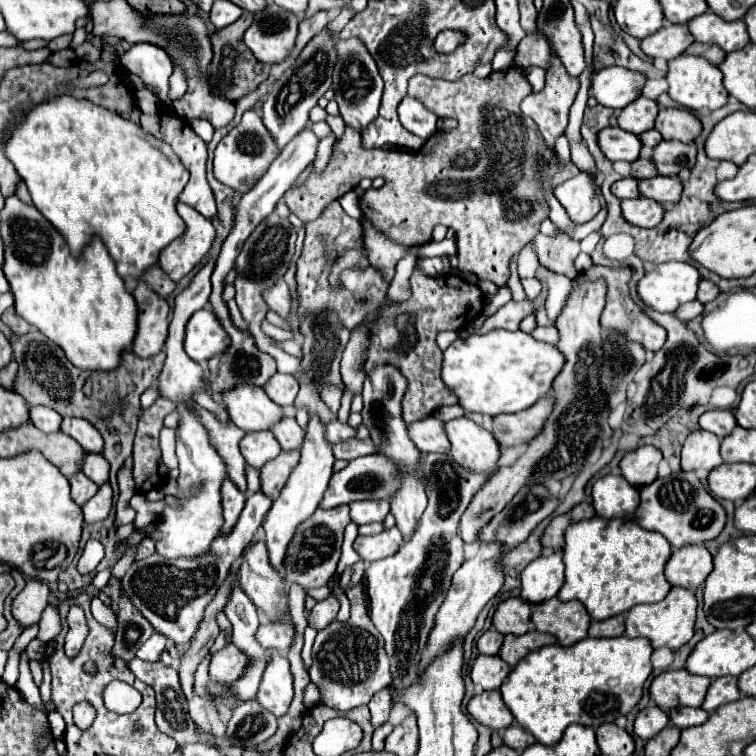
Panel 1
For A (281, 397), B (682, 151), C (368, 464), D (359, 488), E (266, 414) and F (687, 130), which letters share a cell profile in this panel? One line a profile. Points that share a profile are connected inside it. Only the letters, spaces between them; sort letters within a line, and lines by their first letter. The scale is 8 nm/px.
A
B
C D
E
F

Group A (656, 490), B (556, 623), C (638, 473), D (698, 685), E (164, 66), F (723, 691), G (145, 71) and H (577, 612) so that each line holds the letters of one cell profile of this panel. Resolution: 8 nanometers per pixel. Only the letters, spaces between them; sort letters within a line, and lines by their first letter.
A
B H
C
D
E G
F

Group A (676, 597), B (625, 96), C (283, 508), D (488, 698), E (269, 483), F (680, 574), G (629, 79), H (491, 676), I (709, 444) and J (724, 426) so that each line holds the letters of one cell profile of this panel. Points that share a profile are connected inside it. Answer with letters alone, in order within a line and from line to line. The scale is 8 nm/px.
A
B G
C
D
E
F
H
I
J

